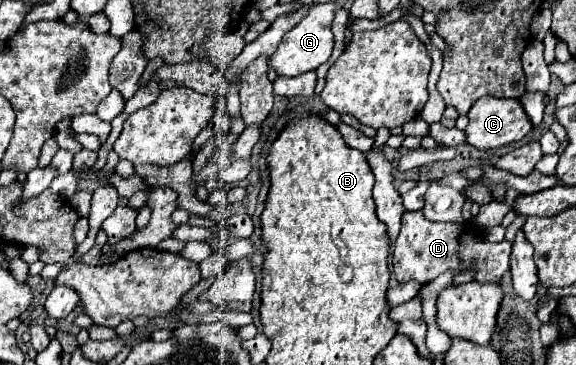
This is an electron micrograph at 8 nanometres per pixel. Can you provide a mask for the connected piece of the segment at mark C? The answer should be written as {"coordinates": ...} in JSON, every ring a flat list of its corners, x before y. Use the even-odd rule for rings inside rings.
{"coordinates":[[481,97,467,113,467,117,469,117,469,125,465,129,467,143,477,149,491,149,491,147,501,147,501,145,519,141,533,129,533,123,529,121,525,109,521,107,521,101,511,101,511,99]]}

